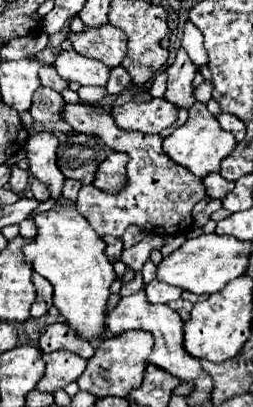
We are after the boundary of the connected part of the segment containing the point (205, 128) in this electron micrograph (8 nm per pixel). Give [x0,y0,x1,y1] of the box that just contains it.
[162,102,236,178]

